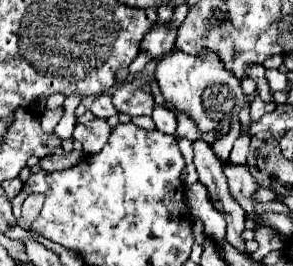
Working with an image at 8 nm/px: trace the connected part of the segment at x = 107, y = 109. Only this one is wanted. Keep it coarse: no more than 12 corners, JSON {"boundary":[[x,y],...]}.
{"boundary":[[109,95],[97,97],[89,111],[95,117],[117,115]]}

